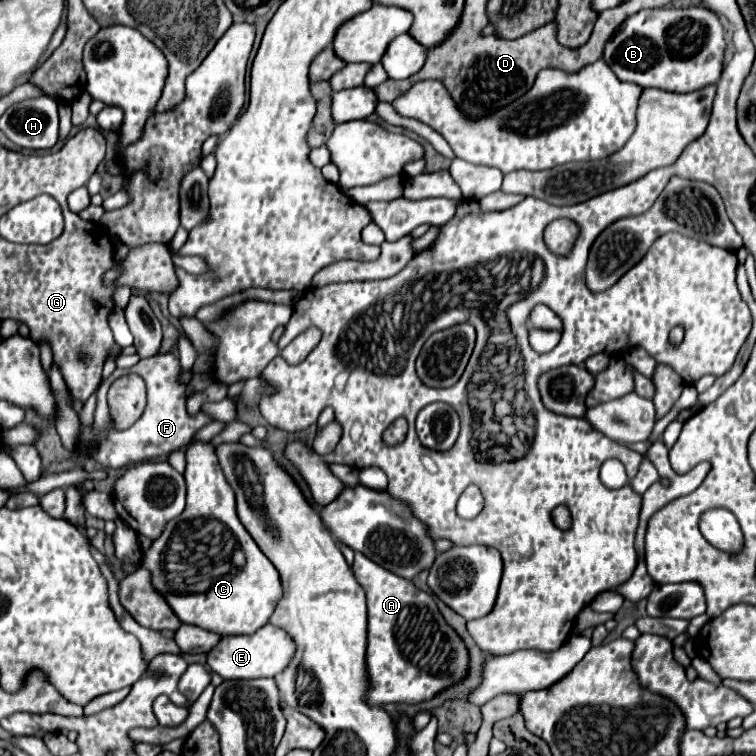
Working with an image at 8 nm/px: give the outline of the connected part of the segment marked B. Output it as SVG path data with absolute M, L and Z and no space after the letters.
M706 7L652 9L628 17L606 43L604 61L620 81L688 93L716 83L726 63L726 39L720 17Z

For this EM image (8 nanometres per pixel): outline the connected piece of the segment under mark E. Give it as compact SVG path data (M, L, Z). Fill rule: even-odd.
M264 625L252 635L230 635L222 637L220 643L208 653L208 665L222 679L258 679L258 677L276 677L282 673L296 653L296 643L286 631L274 625Z

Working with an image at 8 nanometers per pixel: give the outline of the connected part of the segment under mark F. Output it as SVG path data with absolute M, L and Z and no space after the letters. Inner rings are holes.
M164 353L164 355L156 355L156 359L140 359L140 363L136 363L136 365L134 365L134 367L130 367L128 371L126 371L126 369L114 369L114 373L112 373L112 375L110 375L110 377L108 377L108 379L106 379L106 381L104 381L102 385L100 385L100 389L98 389L98 405L96 405L96 413L94 413L94 437L96 437L96 447L94 447L94 451L92 451L92 455L90 455L90 457L92 457L92 459L94 459L96 463L100 463L100 467L102 467L102 469L106 469L106 471L108 471L108 469L120 469L120 467L130 467L130 465L136 465L136 463L144 463L144 461L152 461L152 459L158 459L158 457L162 457L162 455L166 455L166 453L170 453L170 451L174 451L174 449L184 449L184 447L188 445L188 441L192 441L192 437L194 437L194 435L196 435L196 433L198 433L198 431L200 431L200 429L202 429L204 425L208 425L208 423L212 423L212 421L214 421L214 419L212 419L212 417L210 417L208 413L204 413L204 411L198 411L196 415L188 415L188 409L186 409L186 385L184 385L184 383L180 383L180 375L182 375L182 367L180 367L180 359L178 359L176 355L172 355L172 353ZM128 371L130 371L130 373L138 373L138 375L140 375L140 377L142 377L142 379L146 381L146 389L148 389L148 405L146 405L146 409L144 409L144 413L142 413L142 417L140 417L140 419L138 419L138 421L136 421L136 423L134 423L134 425L132 425L130 429L124 429L124 431L118 431L118 429L112 429L112 417L110 417L110 409L108 409L108 401L106 401L106 393L108 393L108 387L110 387L110 385L112 385L112 383L114 383L114 381L118 379L118 377L122 377L122 375L126 375Z

